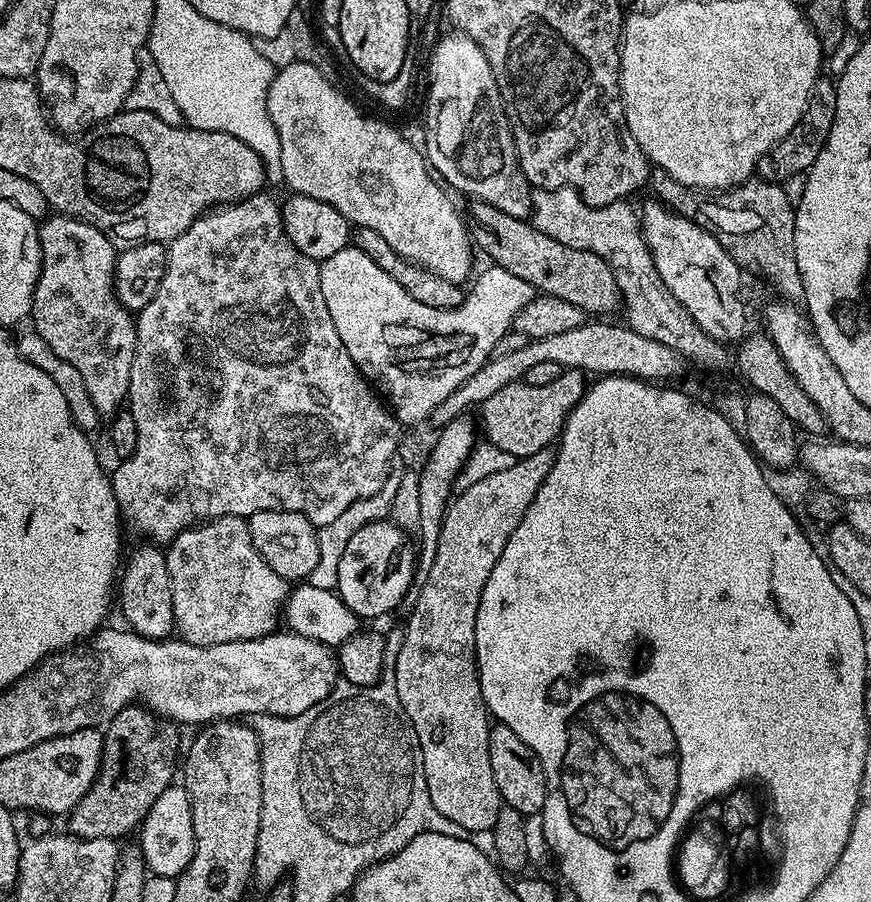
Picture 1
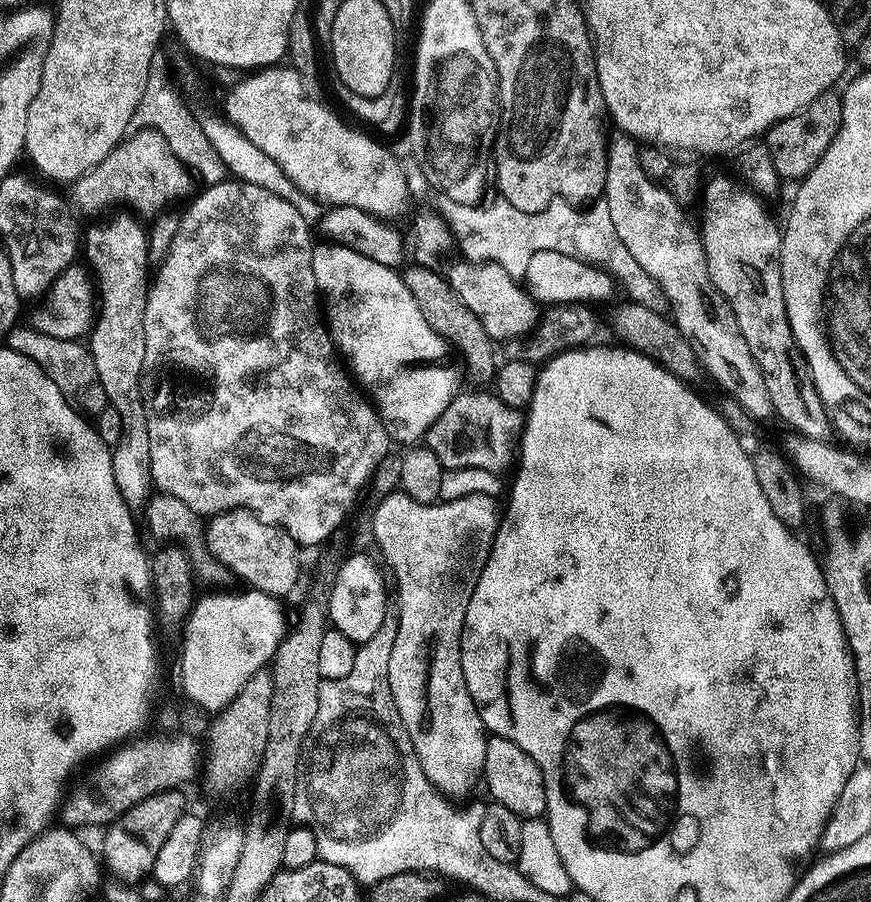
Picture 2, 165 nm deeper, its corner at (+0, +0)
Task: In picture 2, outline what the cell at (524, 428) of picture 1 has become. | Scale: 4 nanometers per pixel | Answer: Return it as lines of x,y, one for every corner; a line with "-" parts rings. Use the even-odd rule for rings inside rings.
476,391
480,392
457,392
435,424
428,427
426,445
438,456
438,462
444,469
478,467
504,474
508,467
511,469
517,463
525,413
519,408
506,406
506,402
499,400
491,391

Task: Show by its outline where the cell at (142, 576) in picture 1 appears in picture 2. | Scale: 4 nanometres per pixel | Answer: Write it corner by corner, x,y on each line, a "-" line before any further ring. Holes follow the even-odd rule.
132,214
116,216
105,224
96,224
85,231
82,236
82,256
95,278
98,287
98,311
96,322
90,333
90,351
94,358
94,367
98,369
98,379
102,381
102,390
106,390
108,407
118,410
122,417
122,438
111,445
112,469
114,482
118,482
118,494
122,494
122,502
134,514
140,514
148,507
148,501
154,495
152,471
150,470
150,430
148,429
148,406
146,388
140,383
144,380
146,369
146,298
150,287
150,268
148,272
148,236
139,219

